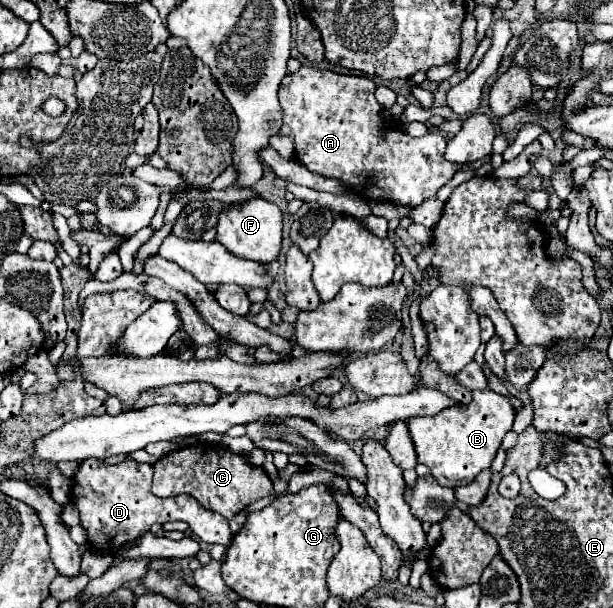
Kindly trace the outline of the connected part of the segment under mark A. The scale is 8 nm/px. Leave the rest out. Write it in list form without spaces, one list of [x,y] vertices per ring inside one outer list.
[[[304,64],[280,84],[284,110],[280,134],[294,136],[294,156],[310,172],[342,180],[360,198],[414,208],[450,182],[458,168],[444,158],[446,138],[442,134],[412,138],[392,124],[386,126],[374,90],[372,78],[342,76]]]

